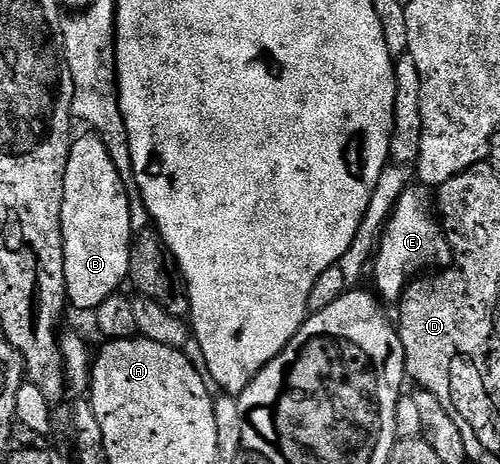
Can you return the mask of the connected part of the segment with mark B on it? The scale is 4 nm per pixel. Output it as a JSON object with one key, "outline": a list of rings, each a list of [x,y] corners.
{"outline":[[[94,133],[73,138],[62,189],[64,289],[66,299],[80,311],[95,312],[106,297],[117,294],[129,278],[132,256],[132,203],[106,145]]]}

